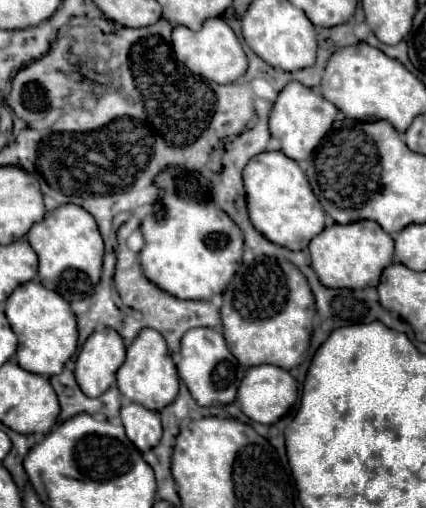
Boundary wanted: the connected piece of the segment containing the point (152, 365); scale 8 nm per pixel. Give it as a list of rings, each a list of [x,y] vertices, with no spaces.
[[[143,329],[137,339],[127,347],[127,359],[117,371],[117,387],[133,403],[139,403],[151,411],[161,411],[167,407],[179,391],[179,375],[175,363],[167,351],[165,339],[151,329]]]

